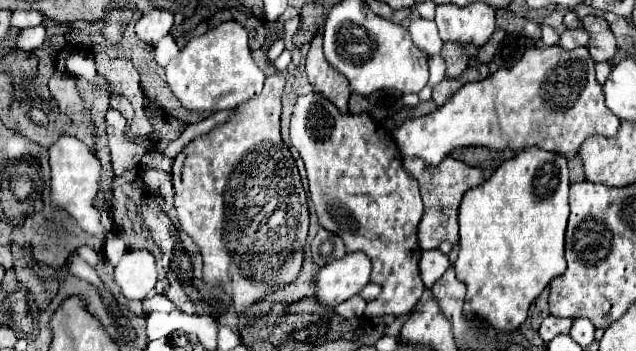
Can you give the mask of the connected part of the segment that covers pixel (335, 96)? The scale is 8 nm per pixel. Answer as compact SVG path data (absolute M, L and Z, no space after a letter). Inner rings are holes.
M319 27L315 37L311 39L305 69L313 89L323 93L343 113L347 113L347 101L351 95L349 81L343 75L339 75L335 69L331 69L331 65L327 65L327 59L323 57L323 27Z

